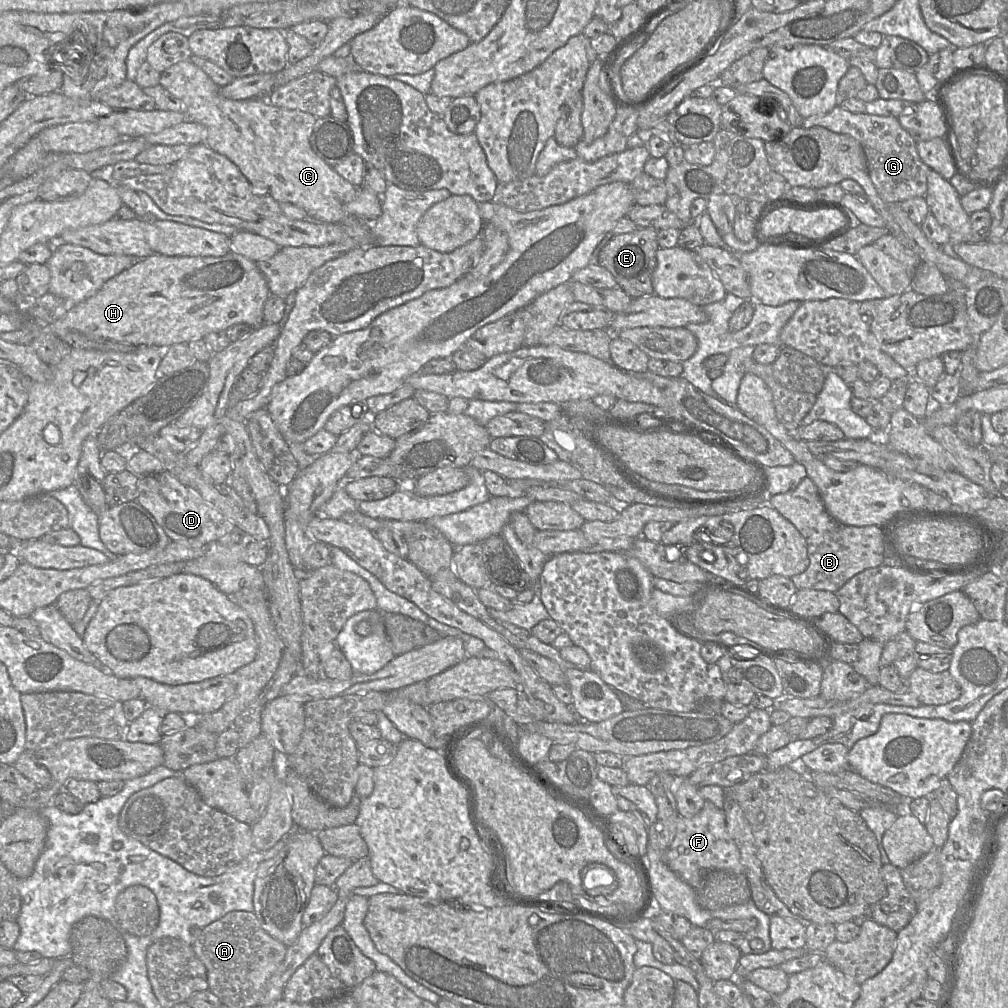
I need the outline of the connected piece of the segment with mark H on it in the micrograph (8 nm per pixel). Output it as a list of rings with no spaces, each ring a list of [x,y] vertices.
[[[231,252],[221,257],[151,254],[106,281],[93,296],[67,310],[50,324],[50,330],[62,340],[68,332],[79,331],[88,337],[166,349],[174,344],[203,339],[210,333],[225,331],[235,324],[247,324],[253,328],[266,324],[263,308],[270,294],[267,281],[256,262],[242,255]]]

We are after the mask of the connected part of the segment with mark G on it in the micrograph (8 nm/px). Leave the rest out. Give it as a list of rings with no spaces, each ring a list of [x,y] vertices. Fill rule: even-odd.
[[[837,105],[825,114],[804,118],[801,127],[808,129],[815,126],[849,135],[861,144],[866,156],[869,176],[885,202],[901,203],[908,199],[924,197],[926,194],[930,168],[919,157],[917,142],[901,126],[898,118],[852,113]]]

